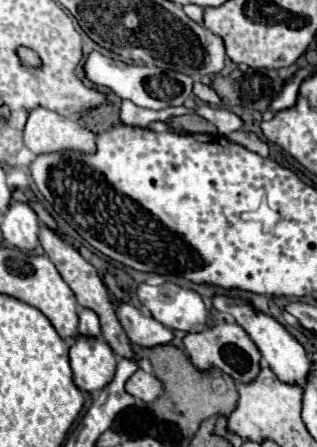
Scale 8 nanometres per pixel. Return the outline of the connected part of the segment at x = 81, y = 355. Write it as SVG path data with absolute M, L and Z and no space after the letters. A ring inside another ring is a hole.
M79 336L71 348L73 382L83 392L95 392L105 388L115 376L117 358L109 344L101 338Z

